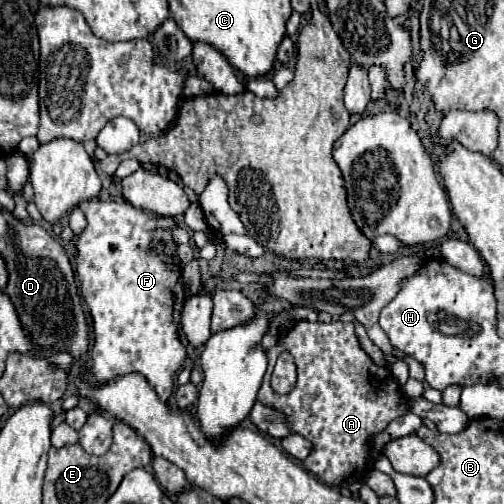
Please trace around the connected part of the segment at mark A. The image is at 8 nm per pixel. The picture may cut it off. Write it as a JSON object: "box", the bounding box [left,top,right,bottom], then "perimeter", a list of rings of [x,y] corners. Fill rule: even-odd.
{"box":[257,320,411,486],"perimeter":[[[299,320],[281,336],[267,358],[269,368],[257,400],[285,414],[289,428],[313,444],[311,454],[303,460],[305,470],[329,486],[339,486],[347,478],[365,478],[373,466],[373,436],[383,432],[391,420],[407,414],[411,406],[399,382],[395,388],[391,370],[377,366],[363,352],[353,322],[321,324]],[[283,350],[290,352],[297,364],[297,386],[285,396],[275,394],[269,386],[275,360]]]}

